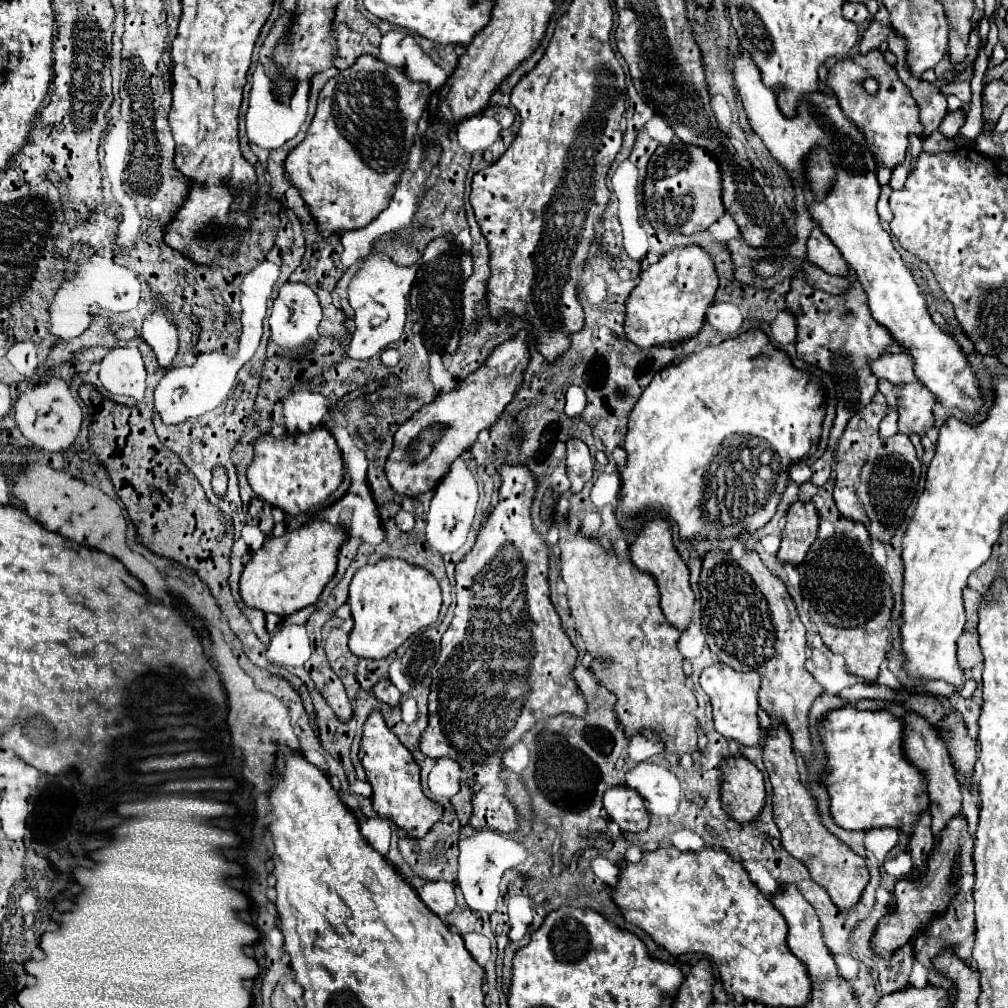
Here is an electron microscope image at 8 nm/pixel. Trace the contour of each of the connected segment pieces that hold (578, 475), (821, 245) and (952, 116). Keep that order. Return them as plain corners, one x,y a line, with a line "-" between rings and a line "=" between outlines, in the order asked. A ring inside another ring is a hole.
581,440
567,442
567,474
571,480
571,492
581,492
587,480
593,476
593,460
589,448
=
815,226
809,240
807,240
807,260
827,274
837,274
837,276
849,276
849,266
843,260
841,252
837,246
=
957,108
955,112
947,112
947,116
943,118
943,122
941,122
941,126
937,130
945,138
953,140
953,138
959,136
959,130
961,130
963,124
965,124
965,112
963,112
963,108

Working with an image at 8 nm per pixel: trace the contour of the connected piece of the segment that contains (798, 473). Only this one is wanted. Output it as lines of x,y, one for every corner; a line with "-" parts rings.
799,460
799,462
791,464
791,468
789,468
789,478
791,478
793,482
797,482
797,484
809,482
809,478
811,478
811,468
807,466
805,460

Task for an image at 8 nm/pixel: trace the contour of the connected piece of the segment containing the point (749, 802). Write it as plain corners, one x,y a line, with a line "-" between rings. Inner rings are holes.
727,756
721,762
721,804
737,822
755,820
763,810
763,774
745,756

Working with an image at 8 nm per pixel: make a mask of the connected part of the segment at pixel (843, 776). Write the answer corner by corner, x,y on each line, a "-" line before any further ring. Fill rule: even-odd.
843,706
823,716
819,724
819,738
827,754
827,780
825,788
829,794
829,812
837,826
845,830
867,830
867,828
901,828
911,826
919,818
919,810
929,810
927,782
911,762
905,760
901,750
903,722
887,710
857,710
855,706

